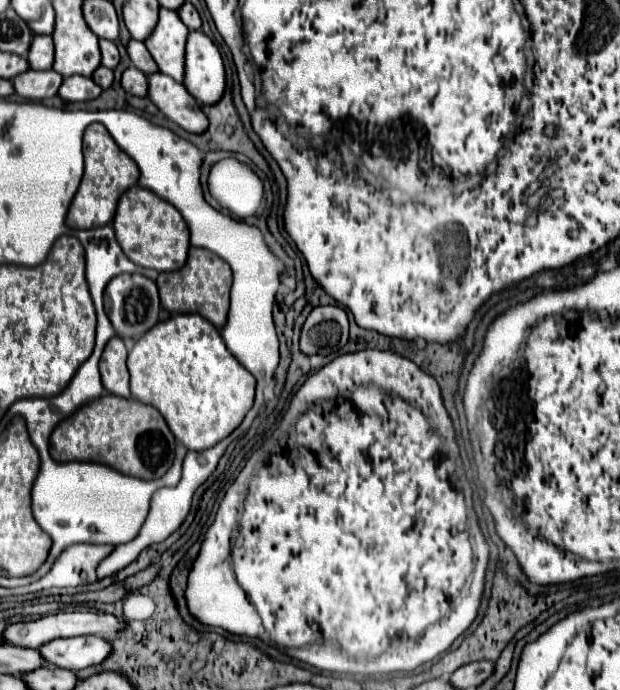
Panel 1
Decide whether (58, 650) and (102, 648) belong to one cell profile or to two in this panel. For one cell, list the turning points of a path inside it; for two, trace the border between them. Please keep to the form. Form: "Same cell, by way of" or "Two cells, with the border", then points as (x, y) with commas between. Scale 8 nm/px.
Same cell, by way of (66, 642), (77, 651)

